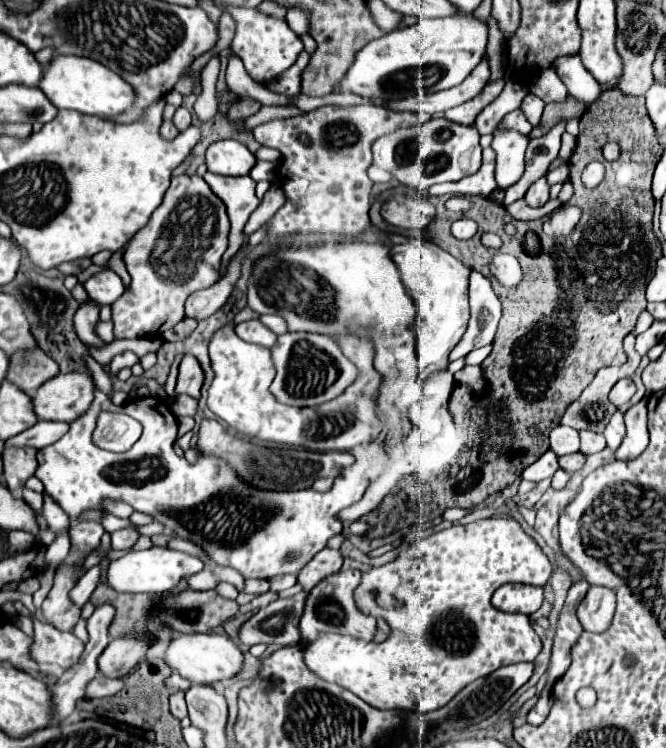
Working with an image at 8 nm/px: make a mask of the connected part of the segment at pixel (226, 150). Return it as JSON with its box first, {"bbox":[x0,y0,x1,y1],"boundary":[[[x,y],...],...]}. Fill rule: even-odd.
{"bbox":[206,140,256,176],"boundary":[[[218,140],[206,150],[206,166],[214,174],[244,176],[256,164],[254,154],[238,140]]]}

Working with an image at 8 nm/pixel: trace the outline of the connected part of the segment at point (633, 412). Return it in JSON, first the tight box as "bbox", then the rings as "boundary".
{"bbox":[614,397,649,460],"boundary":[[[644,397],[642,402],[632,406],[624,414],[624,420],[626,420],[626,438],[624,438],[622,446],[614,454],[618,460],[638,458],[646,450],[646,446],[649,444],[647,402],[648,399]]]}

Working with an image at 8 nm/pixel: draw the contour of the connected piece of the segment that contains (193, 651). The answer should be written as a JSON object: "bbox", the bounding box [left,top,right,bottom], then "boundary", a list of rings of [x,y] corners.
{"bbox":[164,634,242,684],"boundary":[[[180,634],[170,640],[166,652],[164,652],[164,662],[172,668],[178,670],[180,676],[198,682],[198,684],[214,684],[222,680],[230,680],[236,672],[242,670],[242,652],[238,646],[228,638],[220,634]]]}

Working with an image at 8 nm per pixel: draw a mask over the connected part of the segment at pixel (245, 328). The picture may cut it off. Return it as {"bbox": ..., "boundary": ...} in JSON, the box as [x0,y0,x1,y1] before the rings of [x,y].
{"bbox":[236,320,278,348],"boundary":[[[248,320],[248,322],[242,322],[242,324],[236,324],[236,334],[246,342],[260,344],[260,346],[266,346],[266,348],[272,348],[276,338],[278,338],[260,320]]]}

